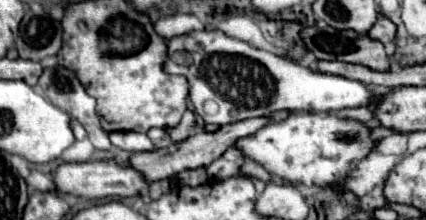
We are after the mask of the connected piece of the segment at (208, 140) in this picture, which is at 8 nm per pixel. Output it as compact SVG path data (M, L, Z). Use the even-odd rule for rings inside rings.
M248 118L242 122L234 122L230 126L222 126L218 132L202 132L198 130L194 136L190 136L188 140L180 142L180 144L172 144L168 148L160 148L154 152L142 152L142 154L132 154L128 158L128 166L132 166L134 170L138 170L146 182L154 182L154 180L162 180L162 178L172 178L176 174L180 174L182 170L190 170L190 168L200 168L200 166L208 166L212 164L218 156L222 156L230 146L234 146L240 138L254 134L256 130L260 130L262 126L270 124L272 120L266 118Z

